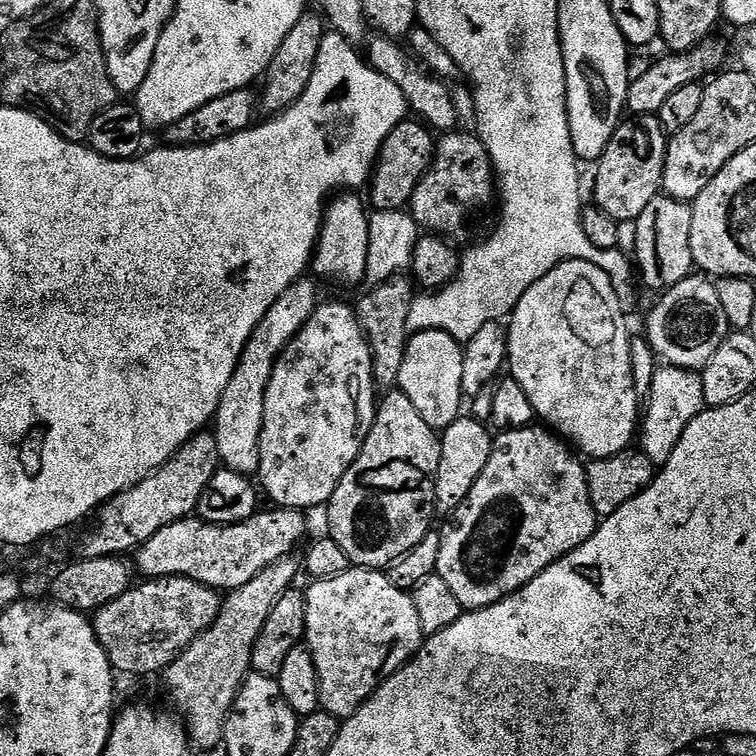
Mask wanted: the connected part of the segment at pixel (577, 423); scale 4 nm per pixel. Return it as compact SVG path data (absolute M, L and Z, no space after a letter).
M585 260L562 262L522 294L510 323L506 328L506 364L509 369L512 367L511 379L526 390L526 398L530 398L530 406L534 406L537 417L592 460L610 458L629 447L638 432L642 400L635 394L634 374L631 373L633 337L628 334L629 321L618 306L618 294L610 278Z

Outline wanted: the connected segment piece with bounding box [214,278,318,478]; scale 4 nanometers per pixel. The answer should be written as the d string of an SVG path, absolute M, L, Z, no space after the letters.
M308 279L295 280L290 290L286 290L286 294L282 294L282 298L278 298L278 302L274 302L274 306L266 310L262 322L258 322L254 334L250 334L250 342L246 342L242 350L242 358L234 370L234 378L230 378L226 394L222 394L222 402L218 402L214 435L218 442L221 465L249 478L255 477L260 470L260 439L270 374L274 374L278 358L284 353L288 343L299 334L302 326L306 326L318 303L317 281Z

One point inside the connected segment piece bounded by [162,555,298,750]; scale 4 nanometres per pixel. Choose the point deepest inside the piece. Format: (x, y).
(205, 680)

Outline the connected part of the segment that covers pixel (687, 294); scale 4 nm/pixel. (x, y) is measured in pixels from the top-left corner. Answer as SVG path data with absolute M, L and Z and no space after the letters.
M693 274L667 289L657 300L660 301L648 316L646 339L649 346L665 365L703 370L710 358L714 358L714 350L730 335L715 283L707 275Z

